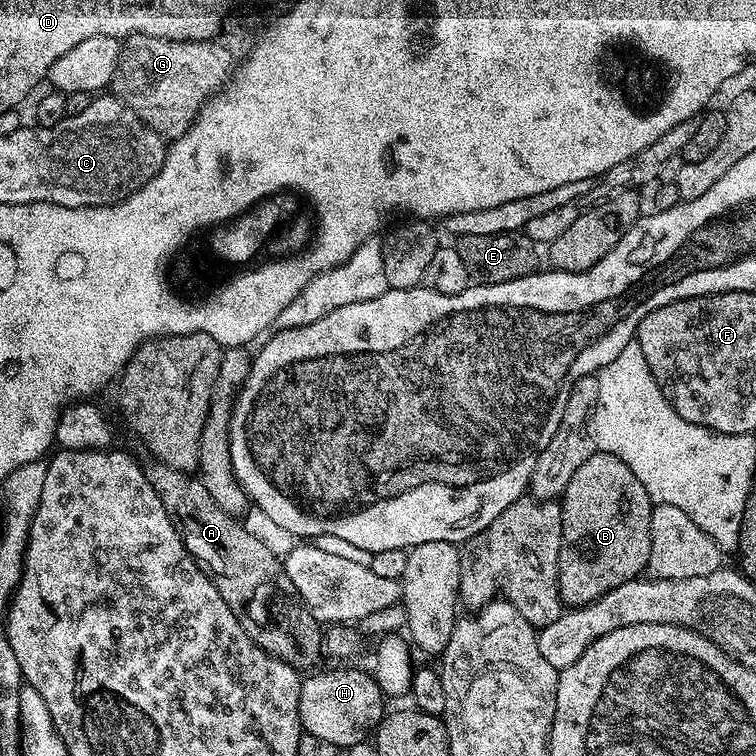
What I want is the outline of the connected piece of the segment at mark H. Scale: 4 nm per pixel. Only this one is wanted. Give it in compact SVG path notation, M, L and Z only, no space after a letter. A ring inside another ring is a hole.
M332 668L329 672L313 671L305 675L300 682L300 693L298 694L298 718L300 727L305 733L308 732L316 740L324 744L333 744L336 748L347 750L355 744L365 743L375 733L380 721L386 715L386 695L379 688L376 677L371 671L363 672L360 668Z

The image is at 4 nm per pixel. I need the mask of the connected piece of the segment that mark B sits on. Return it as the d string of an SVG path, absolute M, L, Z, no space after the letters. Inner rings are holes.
M594 450L566 486L559 501L562 510L562 542L558 558L558 590L560 599L568 608L580 608L597 600L602 594L622 586L622 582L637 579L647 569L650 558L650 518L653 502L646 494L646 486L634 478L634 474L622 458Z

